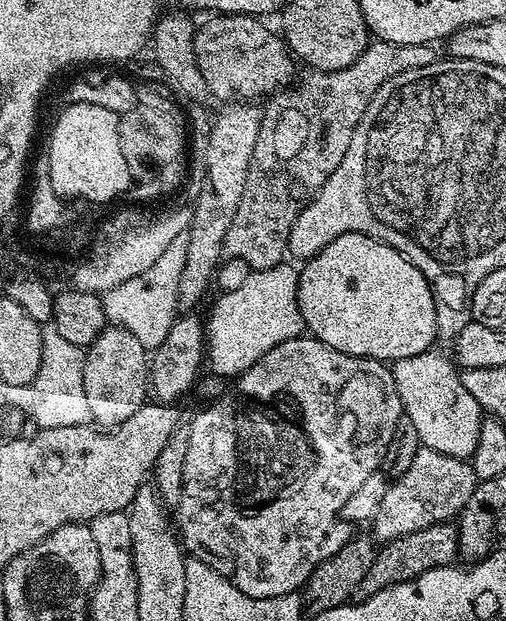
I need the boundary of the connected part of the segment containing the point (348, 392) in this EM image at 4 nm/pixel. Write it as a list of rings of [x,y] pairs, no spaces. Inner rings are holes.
[[[301,337],[299,339],[291,339],[290,341],[282,341],[282,345],[274,345],[274,349],[270,349],[270,353],[266,353],[251,367],[243,371],[241,375],[235,376],[236,383],[227,388],[224,394],[219,395],[217,399],[211,400],[207,404],[205,411],[200,411],[192,419],[192,424],[186,427],[188,433],[188,444],[186,445],[186,461],[182,465],[182,493],[178,510],[180,510],[180,527],[178,523],[178,538],[187,554],[191,558],[202,561],[206,565],[210,565],[210,569],[214,569],[218,573],[222,573],[222,577],[226,577],[238,589],[242,589],[242,593],[246,593],[255,599],[269,599],[270,597],[282,597],[283,595],[297,594],[308,582],[309,577],[314,573],[314,569],[318,569],[318,565],[322,565],[322,561],[326,561],[330,557],[334,557],[334,553],[338,553],[338,549],[342,549],[342,545],[346,545],[354,537],[353,524],[342,521],[341,515],[346,505],[346,501],[350,501],[350,497],[354,497],[354,492],[360,488],[362,481],[366,481],[366,477],[370,477],[370,473],[381,470],[384,454],[386,453],[386,445],[390,445],[390,436],[394,433],[394,425],[398,425],[398,421],[404,414],[404,406],[398,397],[398,385],[394,381],[391,370],[379,359],[363,359],[357,355],[347,355],[338,349],[330,349],[330,345],[326,345],[322,341],[311,337]]]

